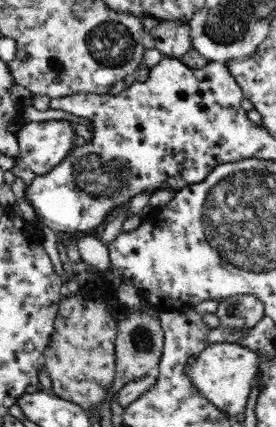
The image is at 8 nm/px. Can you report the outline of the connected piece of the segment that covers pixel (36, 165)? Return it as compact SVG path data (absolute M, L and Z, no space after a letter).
M68 120L23 123L16 132L24 169L44 175L70 153L76 132Z

